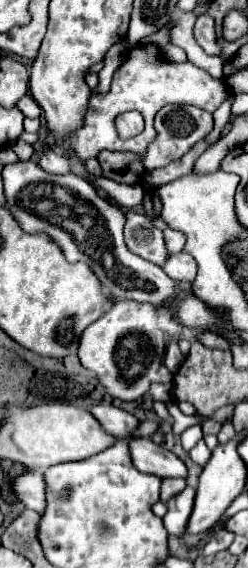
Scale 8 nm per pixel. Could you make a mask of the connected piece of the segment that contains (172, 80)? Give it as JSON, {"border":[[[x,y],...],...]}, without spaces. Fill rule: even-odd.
{"border":[[[136,45],[134,49],[126,51],[126,55],[122,55],[122,63],[114,71],[114,77],[112,77],[110,93],[106,93],[106,95],[94,93],[94,97],[90,99],[90,109],[86,113],[86,125],[78,133],[74,133],[74,137],[70,137],[70,141],[66,141],[66,143],[74,149],[74,153],[78,153],[78,157],[82,157],[82,161],[98,157],[98,153],[104,149],[130,151],[136,155],[144,155],[152,141],[154,113],[160,111],[164,105],[186,103],[186,105],[200,107],[204,111],[216,111],[222,105],[222,101],[226,101],[228,93],[230,91],[222,79],[214,79],[208,71],[196,67],[194,63],[166,61],[162,57],[160,49],[150,47],[150,45]],[[126,111],[138,111],[144,117],[146,127],[144,127],[142,135],[122,141],[114,129],[114,119],[116,119],[116,115],[126,113]]]}

